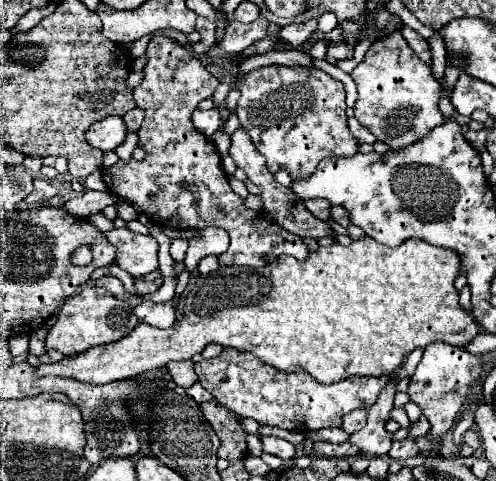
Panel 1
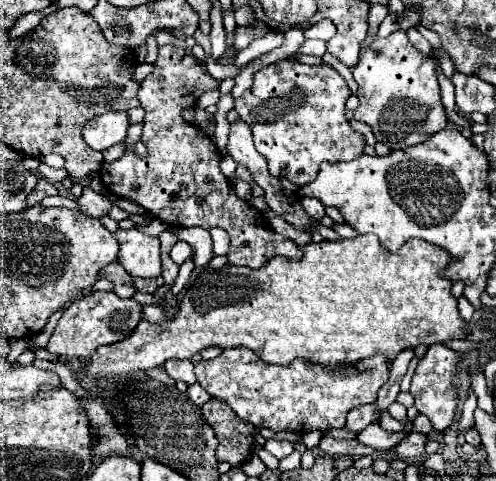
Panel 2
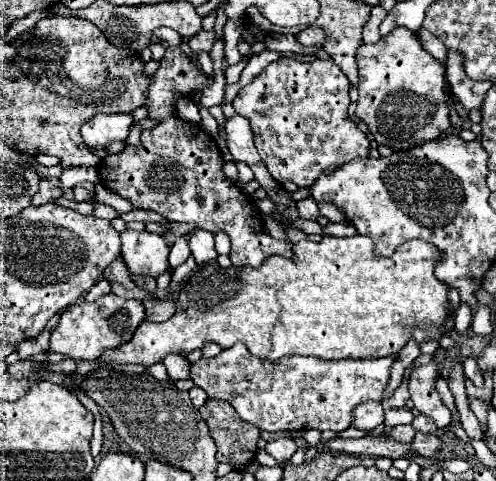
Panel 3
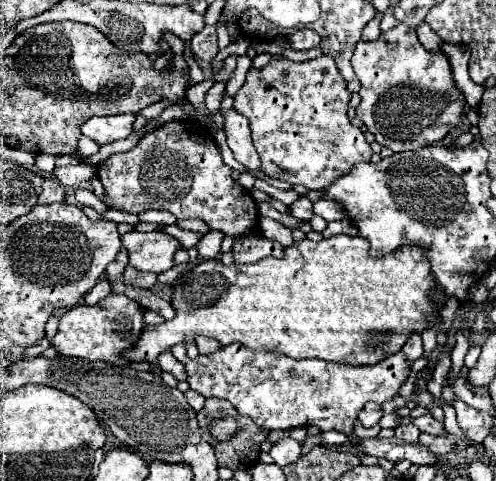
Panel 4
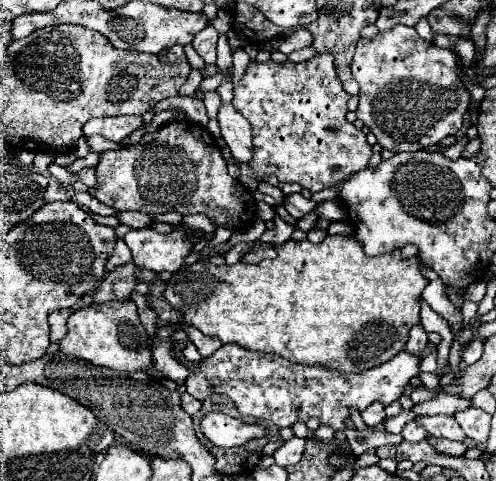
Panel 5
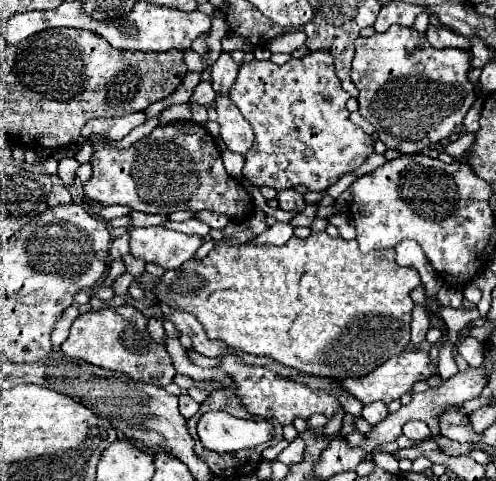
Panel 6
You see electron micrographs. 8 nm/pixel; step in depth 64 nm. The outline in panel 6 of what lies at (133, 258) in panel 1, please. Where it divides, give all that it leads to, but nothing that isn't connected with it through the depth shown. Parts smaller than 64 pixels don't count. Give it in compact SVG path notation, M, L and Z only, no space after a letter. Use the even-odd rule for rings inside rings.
M164 226L130 228L130 252L144 262L156 262L164 270L180 268L186 260L192 260L202 246L202 236L188 236L168 230Z

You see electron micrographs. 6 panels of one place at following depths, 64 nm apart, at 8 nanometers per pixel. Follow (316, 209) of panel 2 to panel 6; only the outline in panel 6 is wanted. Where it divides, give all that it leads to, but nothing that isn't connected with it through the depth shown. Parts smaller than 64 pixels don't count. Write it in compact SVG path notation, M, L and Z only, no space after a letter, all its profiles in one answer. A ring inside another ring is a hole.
M282 190L276 194L276 200L282 210L304 210L304 198L298 190Z

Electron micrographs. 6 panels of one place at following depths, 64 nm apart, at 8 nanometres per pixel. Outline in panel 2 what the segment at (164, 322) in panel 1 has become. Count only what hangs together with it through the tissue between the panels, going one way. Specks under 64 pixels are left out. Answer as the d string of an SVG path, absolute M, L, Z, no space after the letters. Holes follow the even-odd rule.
M144 306L144 316L142 316L142 320L148 320L148 322L152 322L152 324L162 324L162 322L166 322L168 318L166 318L166 314L164 314L162 308Z

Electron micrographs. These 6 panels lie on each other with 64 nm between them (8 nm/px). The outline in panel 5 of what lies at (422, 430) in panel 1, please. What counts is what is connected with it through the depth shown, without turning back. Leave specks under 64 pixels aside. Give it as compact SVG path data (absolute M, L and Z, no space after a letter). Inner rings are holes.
M438 414L438 416L420 416L418 422L424 424L424 428L434 438L448 438L448 440L458 440L458 442L466 440L464 430L460 428L460 424L456 422L454 416L444 416L444 414Z

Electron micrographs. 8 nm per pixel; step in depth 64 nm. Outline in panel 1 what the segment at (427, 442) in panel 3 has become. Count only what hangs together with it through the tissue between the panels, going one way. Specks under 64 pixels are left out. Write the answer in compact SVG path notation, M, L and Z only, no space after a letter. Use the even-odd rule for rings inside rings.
M408 436L406 440L392 444L392 448L388 452L388 458L392 458L392 460L408 460L408 458L414 458L418 454L420 454L420 448L416 446L416 438Z

